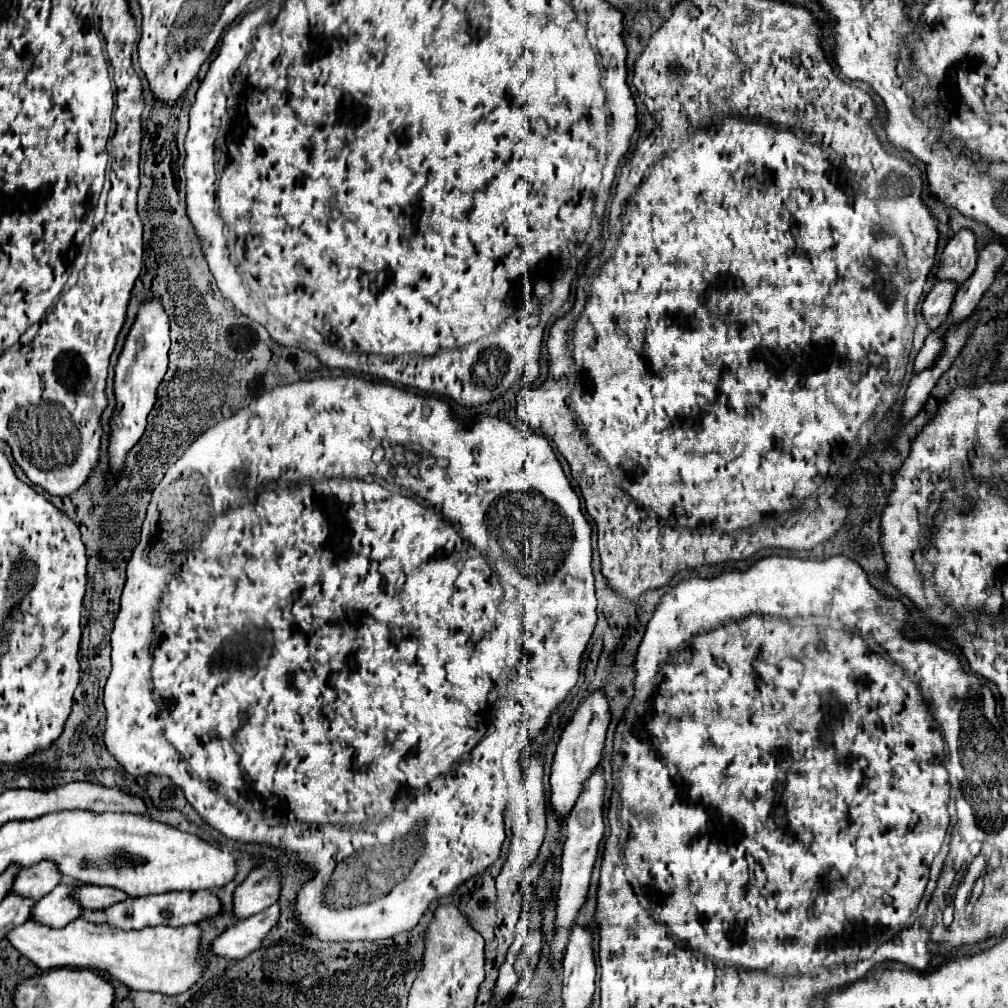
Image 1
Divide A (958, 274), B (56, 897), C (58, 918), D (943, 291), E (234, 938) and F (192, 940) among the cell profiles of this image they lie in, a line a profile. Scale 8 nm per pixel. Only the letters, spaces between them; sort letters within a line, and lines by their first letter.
A
B C
D
E
F

